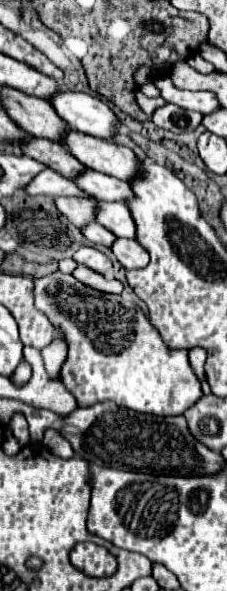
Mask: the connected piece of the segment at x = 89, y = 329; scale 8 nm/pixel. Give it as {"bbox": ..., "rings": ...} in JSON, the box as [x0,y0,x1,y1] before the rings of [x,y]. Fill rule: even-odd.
{"bbox":[35,270,203,416],"rings":[[[57,270],[57,272],[49,274],[49,276],[43,276],[43,278],[37,278],[37,280],[35,280],[35,306],[41,308],[41,312],[51,320],[53,326],[59,324],[59,328],[63,328],[63,332],[65,332],[65,336],[67,336],[69,356],[67,356],[67,362],[65,362],[65,366],[63,366],[63,370],[61,370],[61,380],[63,380],[63,384],[67,386],[67,390],[69,390],[71,394],[75,394],[79,406],[91,406],[91,404],[97,404],[97,402],[103,402],[103,400],[113,400],[113,402],[117,402],[117,404],[123,406],[123,408],[131,408],[131,410],[135,410],[135,412],[143,412],[143,414],[155,414],[155,416],[179,416],[179,414],[183,414],[187,408],[191,408],[191,406],[203,396],[201,386],[199,386],[199,380],[197,380],[195,372],[193,372],[191,366],[189,366],[187,350],[169,350],[169,348],[163,344],[159,332],[155,332],[155,328],[151,328],[147,316],[145,316],[135,304],[127,304],[127,306],[121,304],[121,296],[115,296],[115,294],[103,294],[103,292],[91,290],[91,288],[83,286],[81,282],[77,282],[71,274],[61,274],[61,272]]]}

